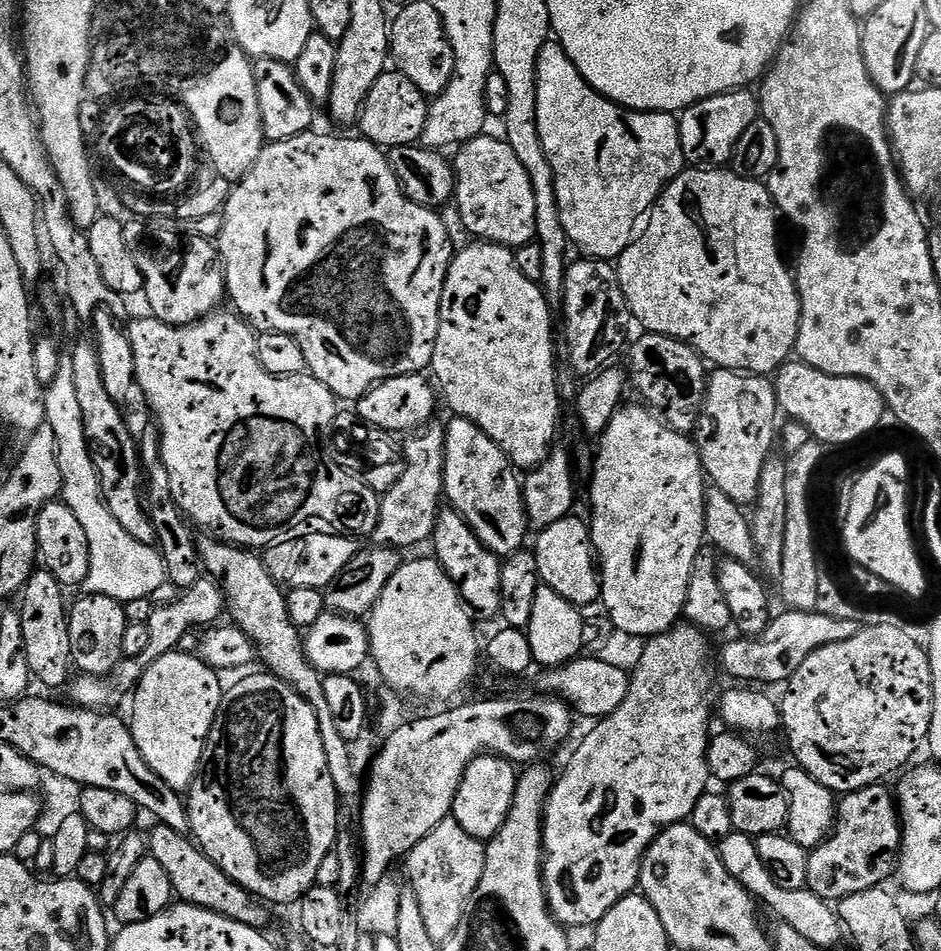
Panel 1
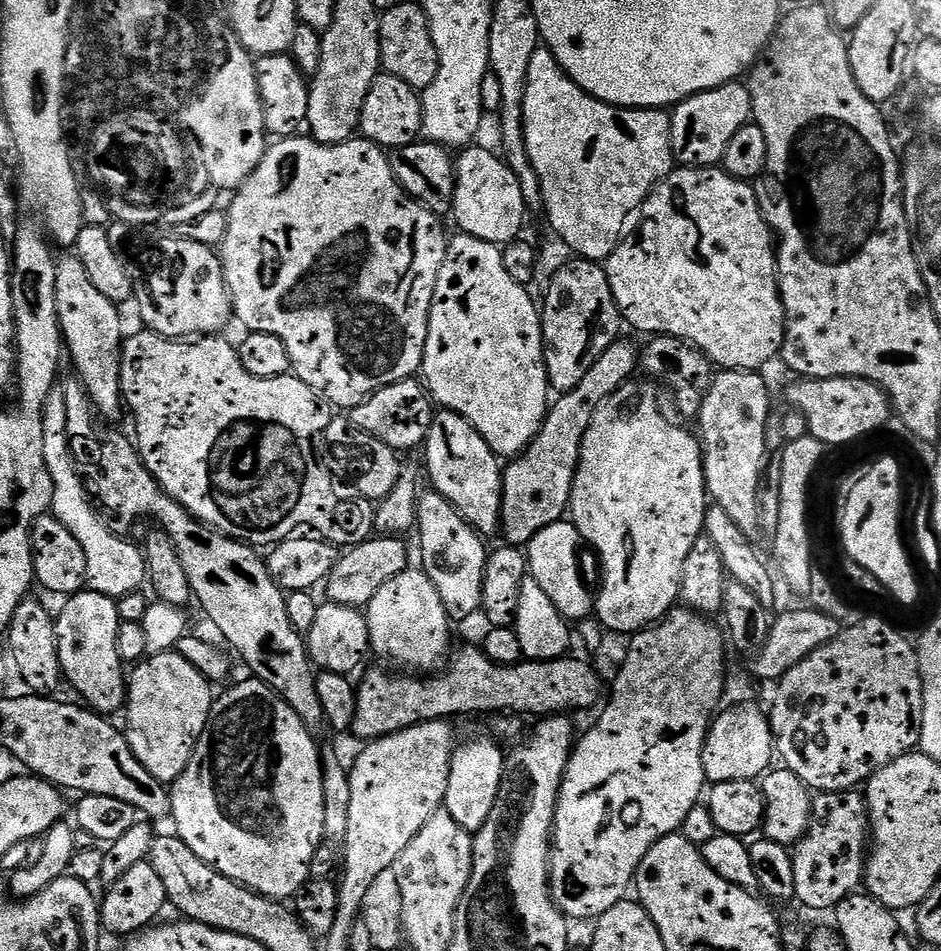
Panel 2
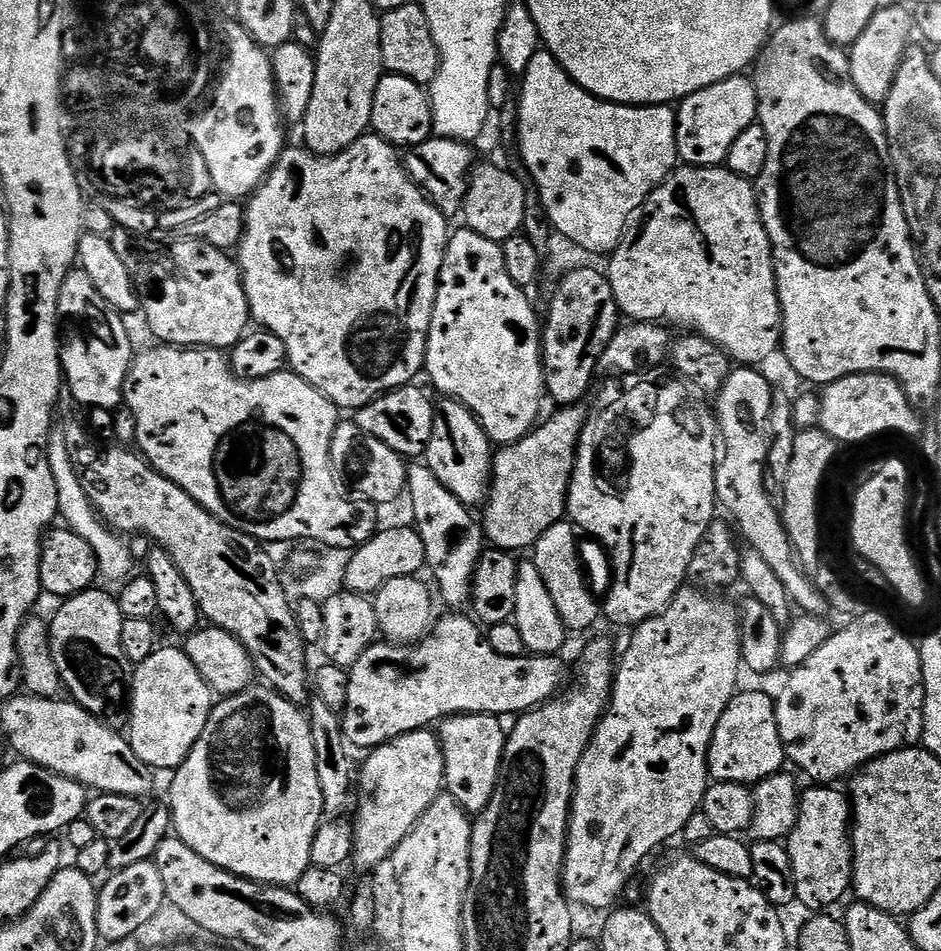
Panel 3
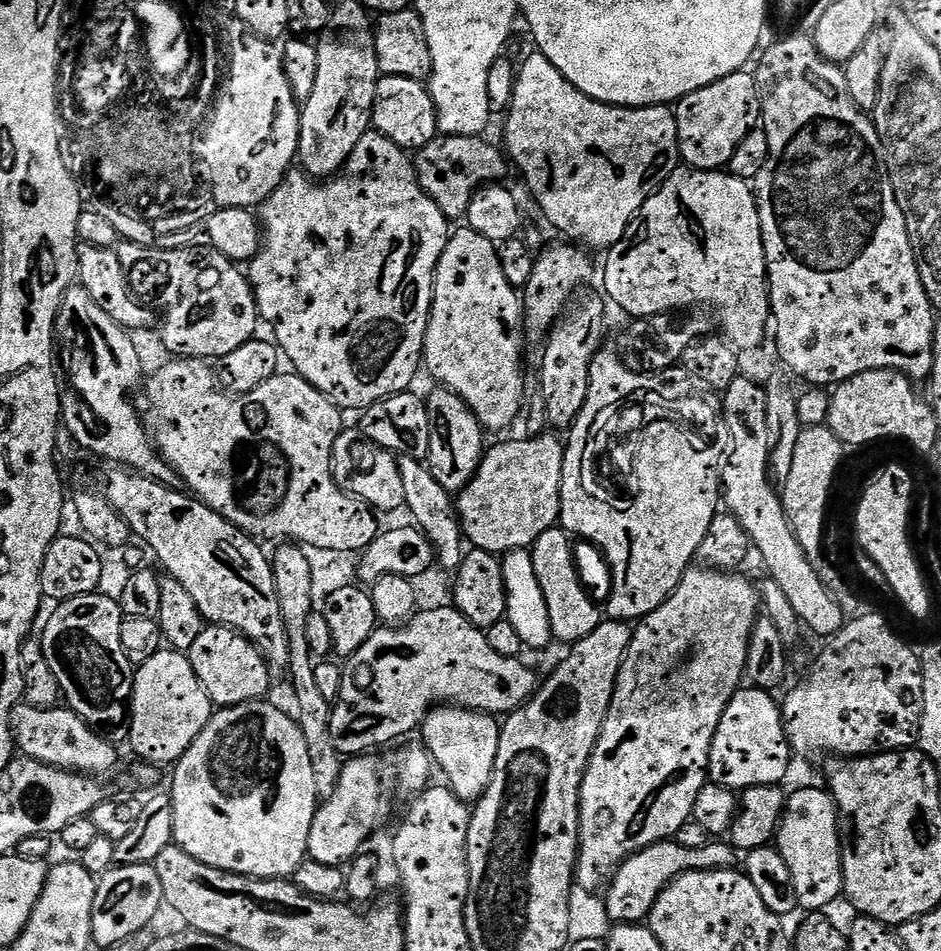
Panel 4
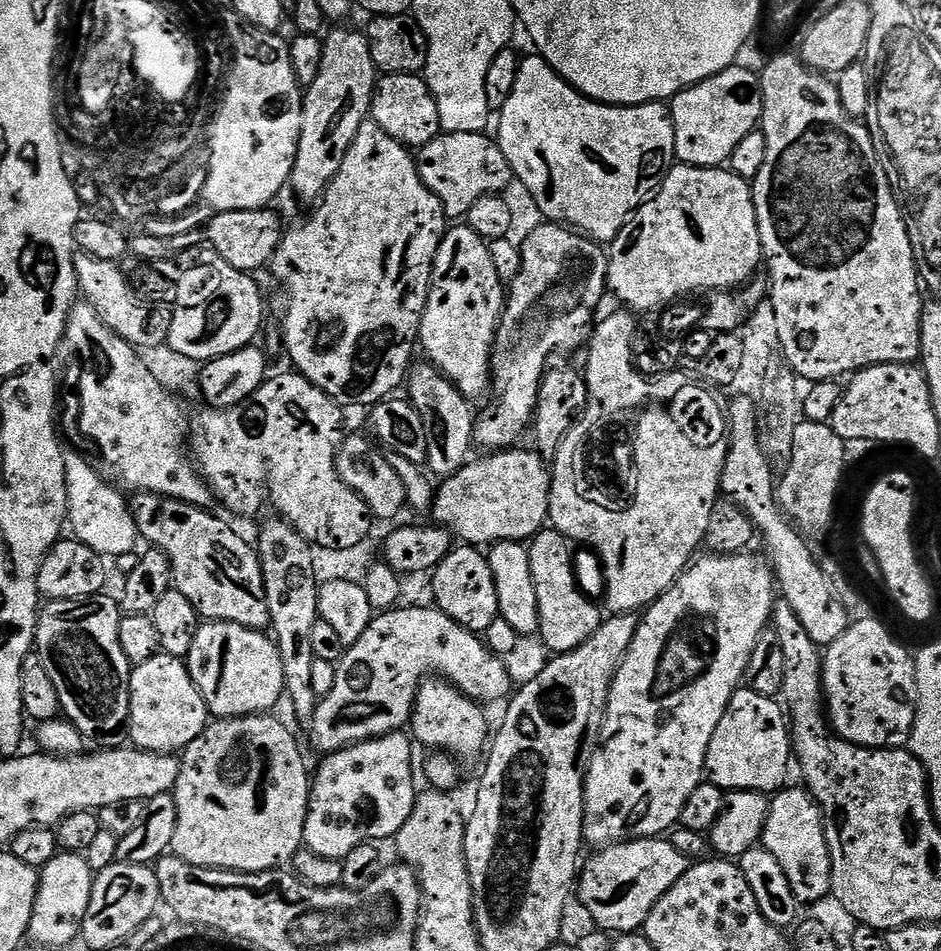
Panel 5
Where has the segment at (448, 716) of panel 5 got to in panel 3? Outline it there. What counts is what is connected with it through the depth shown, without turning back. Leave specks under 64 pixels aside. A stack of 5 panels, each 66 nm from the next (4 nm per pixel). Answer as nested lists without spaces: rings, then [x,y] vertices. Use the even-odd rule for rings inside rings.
[[[450,716],[439,725],[440,748],[444,752],[446,792],[468,814],[484,812],[496,789],[506,739],[506,728],[500,724],[503,723],[495,716]]]

